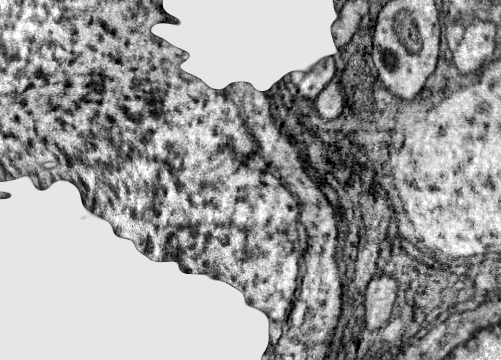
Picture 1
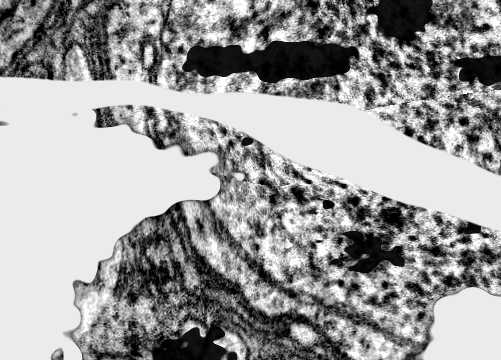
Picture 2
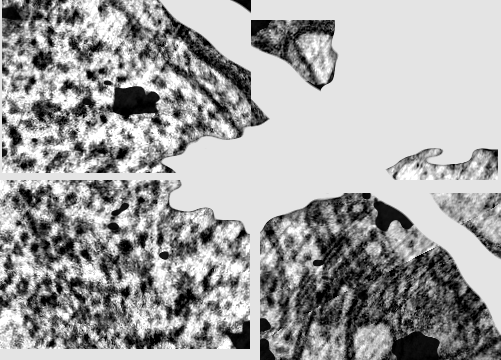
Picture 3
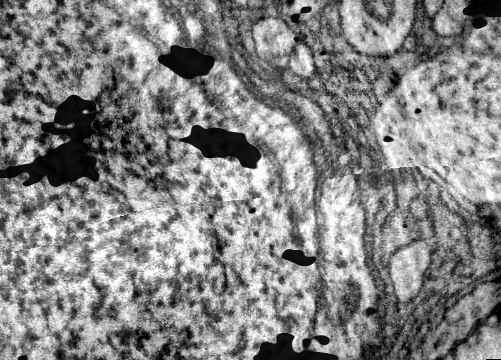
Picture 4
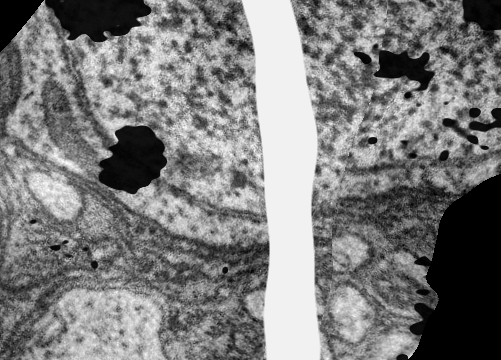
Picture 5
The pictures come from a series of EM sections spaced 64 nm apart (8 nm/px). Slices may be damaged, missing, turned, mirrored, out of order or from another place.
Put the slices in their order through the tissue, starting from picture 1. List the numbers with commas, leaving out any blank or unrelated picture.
1, 2, 4, 5, 3

